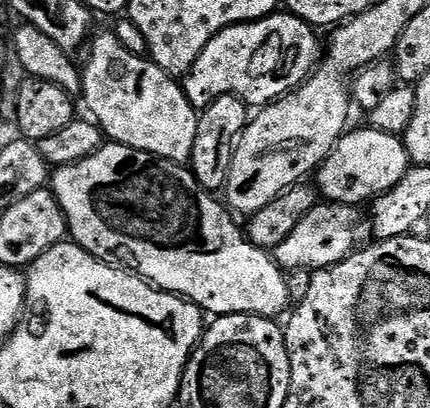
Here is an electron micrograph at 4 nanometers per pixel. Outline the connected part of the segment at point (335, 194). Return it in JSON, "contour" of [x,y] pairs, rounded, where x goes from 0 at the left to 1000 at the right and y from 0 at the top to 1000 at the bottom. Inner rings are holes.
{"contour":[[[865,309],[847,311],[833,324],[805,321],[737,414],[733,451],[758,493],[840,505],[847,490],[858,495],[907,471],[951,419],[951,370],[942,365],[942,346],[930,331],[886,324]]]}

